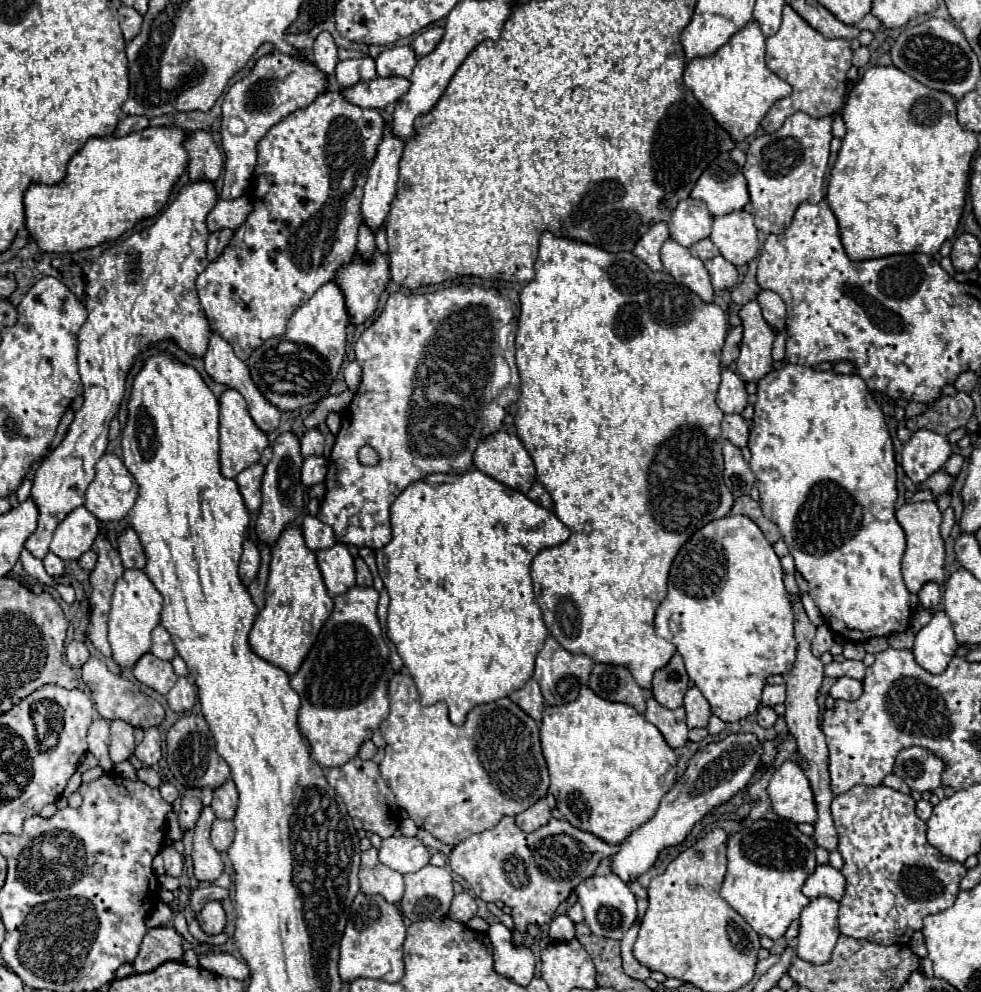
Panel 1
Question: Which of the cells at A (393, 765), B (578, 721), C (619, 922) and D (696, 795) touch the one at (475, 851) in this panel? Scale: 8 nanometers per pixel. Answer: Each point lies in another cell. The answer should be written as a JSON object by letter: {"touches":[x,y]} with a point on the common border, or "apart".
{"A":{"touches":[484,829]},"B":{"touches":[587,831]},"C":{"touches":[583,880]},"D":{"touches":[615,852]}}

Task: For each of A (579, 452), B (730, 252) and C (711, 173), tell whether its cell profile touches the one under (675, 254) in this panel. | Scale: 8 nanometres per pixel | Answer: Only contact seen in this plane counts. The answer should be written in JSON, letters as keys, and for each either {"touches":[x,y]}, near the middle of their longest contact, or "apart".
{"A":{"touches":[687,287]},"B":"apart","C":"apart"}

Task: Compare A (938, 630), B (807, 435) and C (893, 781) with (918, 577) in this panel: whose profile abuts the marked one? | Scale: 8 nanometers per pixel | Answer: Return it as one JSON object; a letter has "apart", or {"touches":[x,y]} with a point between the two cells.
{"A":"apart","B":{"touches":[903,552]},"C":"apart"}

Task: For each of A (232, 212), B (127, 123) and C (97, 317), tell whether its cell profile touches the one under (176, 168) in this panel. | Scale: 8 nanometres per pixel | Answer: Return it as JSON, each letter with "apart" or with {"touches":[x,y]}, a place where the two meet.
{"A":"apart","B":{"touches":[131,132]},"C":{"touches":[163,210]}}

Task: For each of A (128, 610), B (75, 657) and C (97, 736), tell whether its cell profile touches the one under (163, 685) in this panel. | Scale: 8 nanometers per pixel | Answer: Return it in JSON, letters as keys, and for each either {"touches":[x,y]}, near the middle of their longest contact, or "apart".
{"A":{"touches":[139,658]},"B":"apart","C":"apart"}

